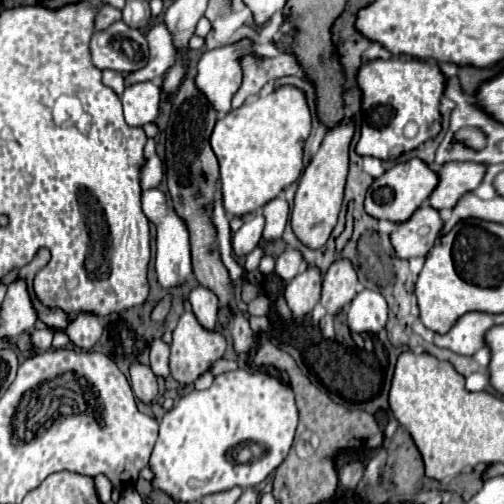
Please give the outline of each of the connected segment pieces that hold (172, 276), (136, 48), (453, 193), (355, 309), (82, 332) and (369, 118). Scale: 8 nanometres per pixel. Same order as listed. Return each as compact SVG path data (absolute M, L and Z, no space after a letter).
M150 188L142 192L142 210L148 216L150 222L156 226L156 276L162 288L174 288L186 284L188 276L192 274L190 264L190 242L188 242L188 228L186 224L176 216L176 212L168 206L166 196L158 188Z
M120 20L108 26L108 30L100 30L92 34L90 58L92 64L100 70L110 68L128 74L146 66L148 44L138 30L128 28Z
M446 162L438 172L438 186L430 194L430 206L454 208L462 194L474 190L484 178L484 164L476 162Z
M362 290L348 306L348 326L354 334L378 334L388 316L386 300L380 292Z
M78 314L78 318L66 328L66 334L80 350L90 350L102 336L102 326L94 314Z
M397 55L390 60L370 60L358 70L358 88L362 92L362 126L356 152L380 160L396 160L400 154L418 148L440 132L440 96L444 76L433 60Z

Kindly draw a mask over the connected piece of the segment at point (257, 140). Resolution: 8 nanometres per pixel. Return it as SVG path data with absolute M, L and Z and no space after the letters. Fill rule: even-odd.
M282 86L274 94L230 110L210 134L210 146L220 164L220 192L224 210L232 216L248 216L276 198L302 172L302 146L312 128L312 116L304 94L294 86Z

